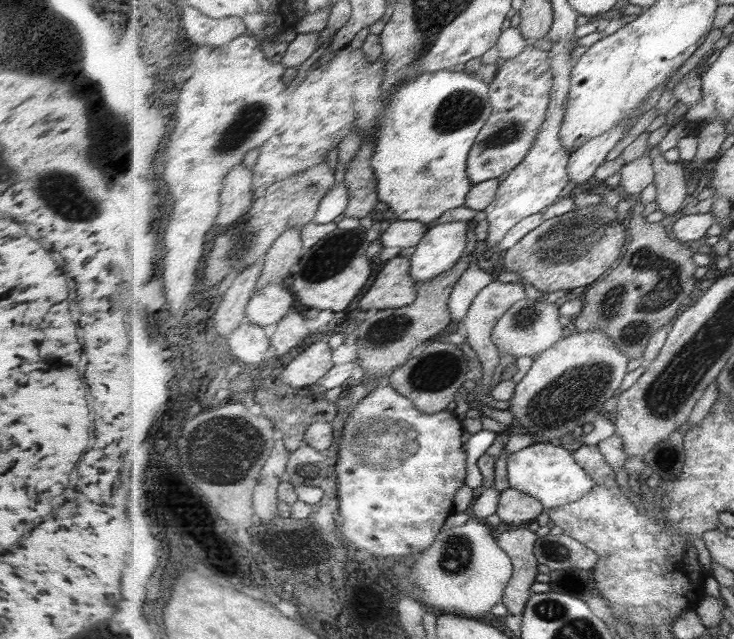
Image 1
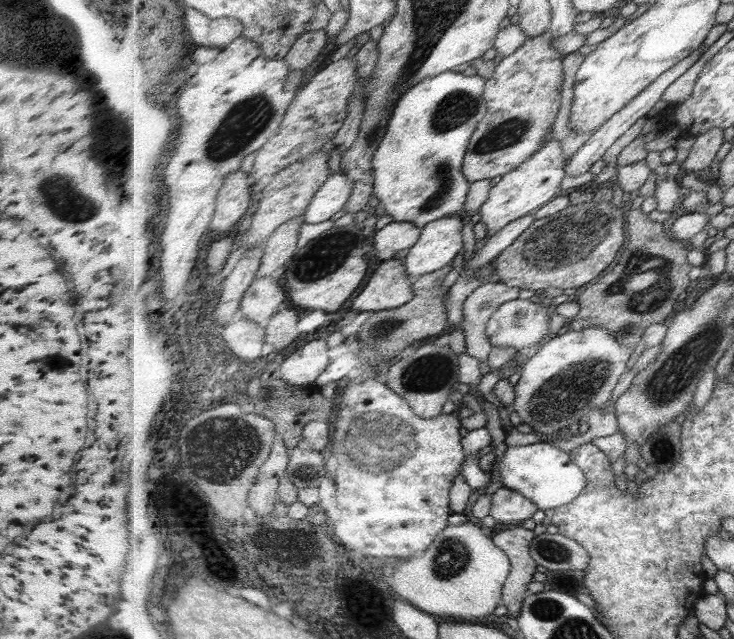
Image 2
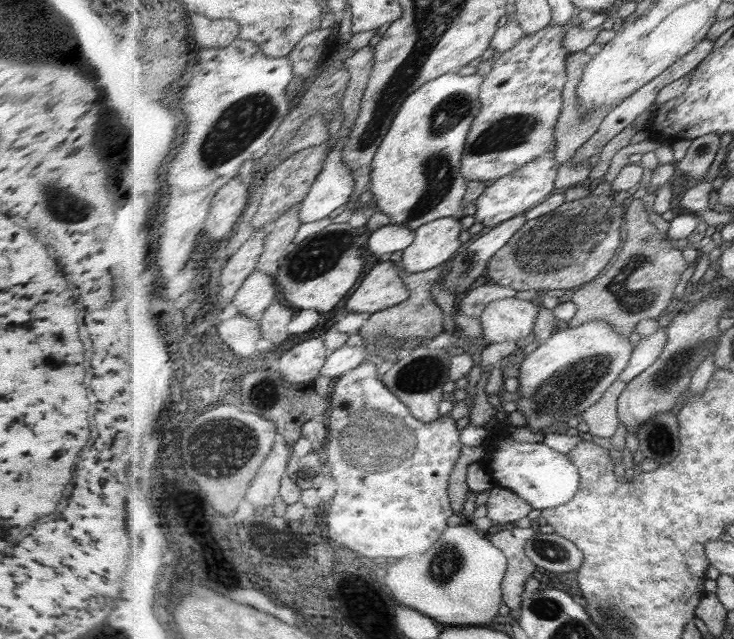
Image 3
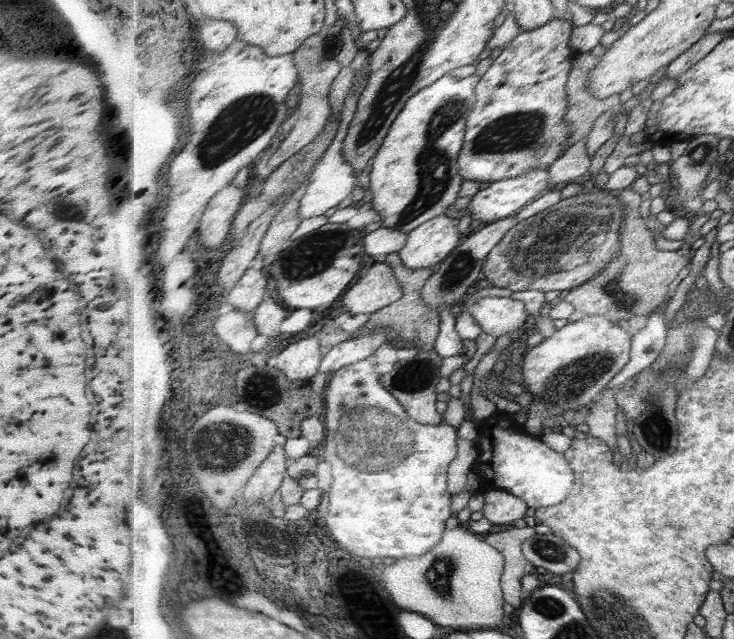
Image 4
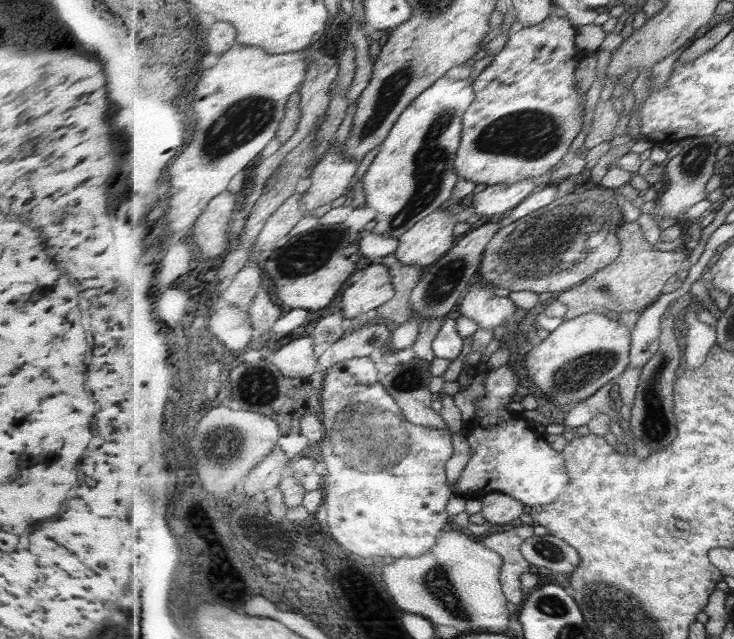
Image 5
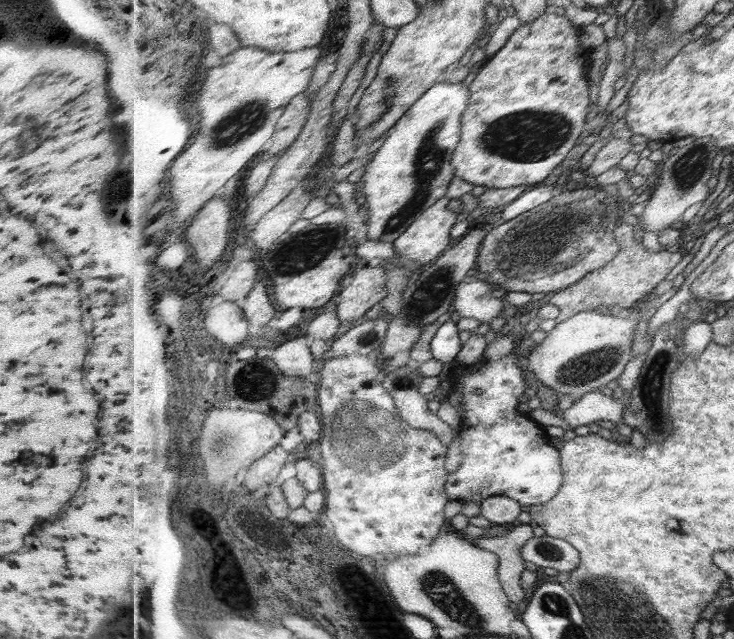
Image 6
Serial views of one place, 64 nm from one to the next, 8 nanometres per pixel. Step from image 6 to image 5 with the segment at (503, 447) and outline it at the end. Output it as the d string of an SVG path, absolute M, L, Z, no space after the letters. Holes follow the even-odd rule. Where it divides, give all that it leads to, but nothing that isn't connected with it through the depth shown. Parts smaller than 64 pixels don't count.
M509 364L490 370L484 387L486 395L475 400L478 400L477 411L470 420L471 429L467 435L473 457L463 475L455 481L454 492L465 499L481 499L493 492L503 492L531 509L557 501L567 493L571 481L566 473L565 458L549 446L542 432L536 433L522 414L507 407L513 403L513 396L517 396L517 388L521 387L517 372Z

